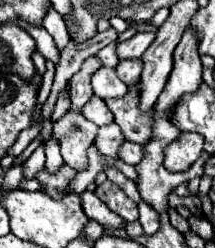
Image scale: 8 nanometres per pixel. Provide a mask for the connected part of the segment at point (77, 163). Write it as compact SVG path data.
M66 112L66 116L62 116L54 124L54 134L60 138L62 158L66 166L74 168L76 172L88 168L88 148L92 146L96 132L96 124L86 120L82 114L74 112Z

